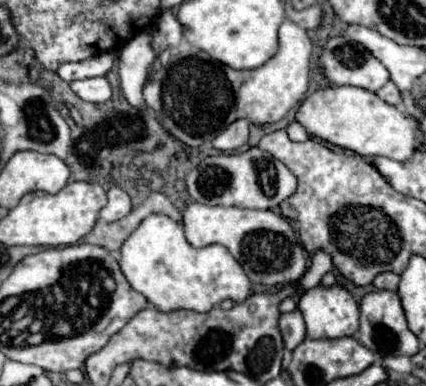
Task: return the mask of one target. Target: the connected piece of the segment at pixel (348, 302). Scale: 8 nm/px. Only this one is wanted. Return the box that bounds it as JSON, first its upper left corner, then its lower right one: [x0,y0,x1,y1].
[297,283,359,339]

